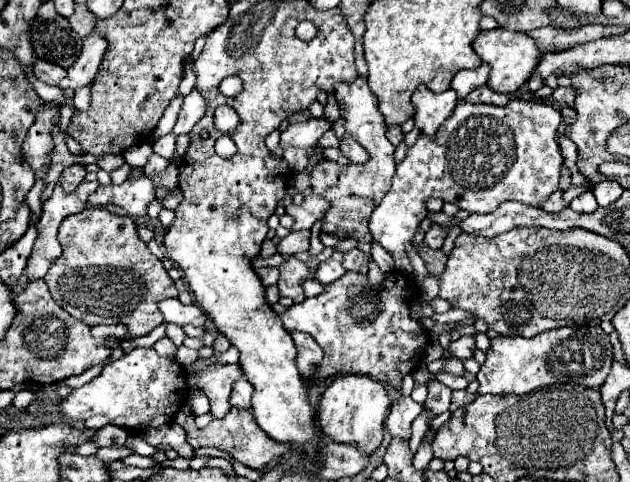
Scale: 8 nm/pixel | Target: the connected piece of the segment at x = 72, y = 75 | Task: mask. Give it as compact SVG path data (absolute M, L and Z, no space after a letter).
M91 32L83 40L83 50L81 50L79 60L67 68L67 76L59 82L59 88L77 90L81 86L91 84L97 70L99 70L99 64L101 64L105 50L107 50L107 38L99 32Z

